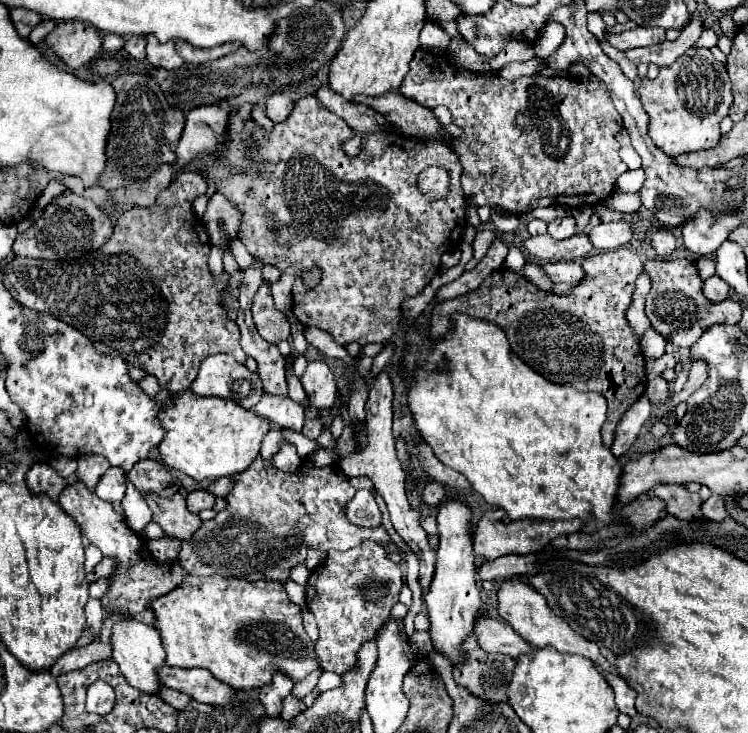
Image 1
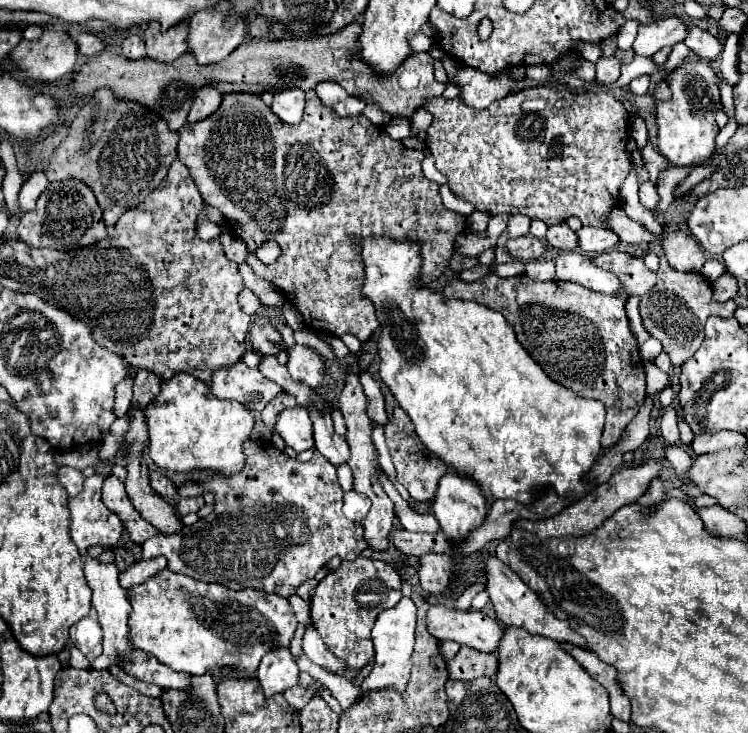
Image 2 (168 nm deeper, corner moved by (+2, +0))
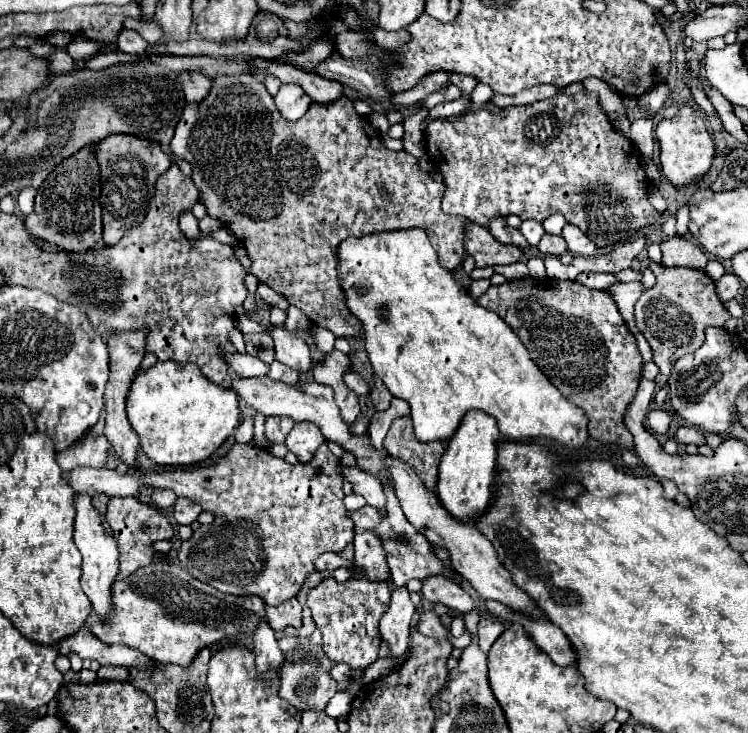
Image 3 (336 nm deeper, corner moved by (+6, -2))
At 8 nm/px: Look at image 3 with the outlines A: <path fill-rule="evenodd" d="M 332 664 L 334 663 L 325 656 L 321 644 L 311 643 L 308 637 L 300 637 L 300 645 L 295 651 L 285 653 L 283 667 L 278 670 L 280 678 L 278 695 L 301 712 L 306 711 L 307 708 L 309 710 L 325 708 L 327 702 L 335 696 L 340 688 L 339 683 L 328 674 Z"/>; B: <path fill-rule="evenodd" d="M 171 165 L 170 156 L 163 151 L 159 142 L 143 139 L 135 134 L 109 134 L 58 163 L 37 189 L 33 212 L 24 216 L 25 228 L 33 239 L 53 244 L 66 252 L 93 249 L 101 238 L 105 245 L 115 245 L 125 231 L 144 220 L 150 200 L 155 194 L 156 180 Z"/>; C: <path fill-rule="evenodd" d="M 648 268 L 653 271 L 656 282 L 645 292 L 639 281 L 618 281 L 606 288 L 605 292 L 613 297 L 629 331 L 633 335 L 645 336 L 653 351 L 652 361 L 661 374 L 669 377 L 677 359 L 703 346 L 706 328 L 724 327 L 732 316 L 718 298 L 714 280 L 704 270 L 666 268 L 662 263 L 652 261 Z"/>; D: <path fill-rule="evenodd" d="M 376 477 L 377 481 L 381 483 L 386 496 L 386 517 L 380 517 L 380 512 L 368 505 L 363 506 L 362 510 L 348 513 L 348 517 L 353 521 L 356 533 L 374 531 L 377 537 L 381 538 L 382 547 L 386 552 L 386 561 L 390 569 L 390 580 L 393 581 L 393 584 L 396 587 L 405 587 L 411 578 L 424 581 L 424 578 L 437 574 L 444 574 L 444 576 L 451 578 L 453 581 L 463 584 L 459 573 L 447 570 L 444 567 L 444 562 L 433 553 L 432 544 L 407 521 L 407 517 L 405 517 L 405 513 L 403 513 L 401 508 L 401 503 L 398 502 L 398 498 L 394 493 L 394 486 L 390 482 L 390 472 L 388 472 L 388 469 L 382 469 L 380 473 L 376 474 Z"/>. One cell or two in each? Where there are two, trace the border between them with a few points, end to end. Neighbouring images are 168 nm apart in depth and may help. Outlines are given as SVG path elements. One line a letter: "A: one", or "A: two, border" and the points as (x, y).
A: one
B: two, border (89, 145), (99, 173), (102, 237)
C: two, border (643, 292), (634, 303), (633, 308), (636, 326), (640, 333)
D: one

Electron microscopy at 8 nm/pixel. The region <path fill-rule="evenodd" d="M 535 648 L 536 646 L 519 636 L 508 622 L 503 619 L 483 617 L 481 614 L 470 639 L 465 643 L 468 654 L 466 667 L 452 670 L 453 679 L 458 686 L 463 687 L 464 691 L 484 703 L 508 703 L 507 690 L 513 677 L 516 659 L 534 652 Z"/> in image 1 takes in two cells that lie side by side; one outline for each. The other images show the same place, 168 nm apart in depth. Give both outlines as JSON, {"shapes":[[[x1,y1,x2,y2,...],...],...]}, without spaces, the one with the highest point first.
{"shapes":[[[482,614,472,635,477,637,481,648,486,652,506,654,514,659,534,652,536,648,519,636,508,622,503,619,483,617]],[[470,635,470,639,465,643,465,649,468,654,466,667,452,670,455,683,484,703,508,703,507,690,513,677,516,659,510,658,506,654,486,652,481,648,475,635]]]}

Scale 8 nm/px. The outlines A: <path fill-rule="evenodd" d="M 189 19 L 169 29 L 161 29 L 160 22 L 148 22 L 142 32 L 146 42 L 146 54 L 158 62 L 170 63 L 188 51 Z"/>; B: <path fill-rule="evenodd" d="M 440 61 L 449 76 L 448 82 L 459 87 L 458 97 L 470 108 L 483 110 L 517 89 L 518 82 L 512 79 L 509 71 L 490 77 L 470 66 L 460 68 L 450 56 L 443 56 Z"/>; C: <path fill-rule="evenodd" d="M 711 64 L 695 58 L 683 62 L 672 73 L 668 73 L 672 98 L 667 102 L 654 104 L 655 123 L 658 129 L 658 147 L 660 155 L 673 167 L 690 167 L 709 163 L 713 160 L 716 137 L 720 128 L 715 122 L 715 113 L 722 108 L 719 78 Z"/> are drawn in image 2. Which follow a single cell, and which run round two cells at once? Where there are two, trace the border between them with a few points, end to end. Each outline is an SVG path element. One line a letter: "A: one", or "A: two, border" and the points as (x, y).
A: one
B: one
C: one

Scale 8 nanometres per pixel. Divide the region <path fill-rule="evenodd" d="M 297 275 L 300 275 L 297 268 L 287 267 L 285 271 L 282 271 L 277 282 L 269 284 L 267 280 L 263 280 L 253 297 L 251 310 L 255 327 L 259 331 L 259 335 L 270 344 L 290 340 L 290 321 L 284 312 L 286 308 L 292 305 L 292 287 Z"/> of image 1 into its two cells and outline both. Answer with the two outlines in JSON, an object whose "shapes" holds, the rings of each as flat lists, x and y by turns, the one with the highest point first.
{"shapes":[[[287,267,278,281,271,286,274,304,281,312,285,312,292,305,292,287,297,275,300,275,297,268]],[[263,280,252,300,252,317,259,335,270,344,290,340,290,321,278,310,271,294,272,284]]]}

